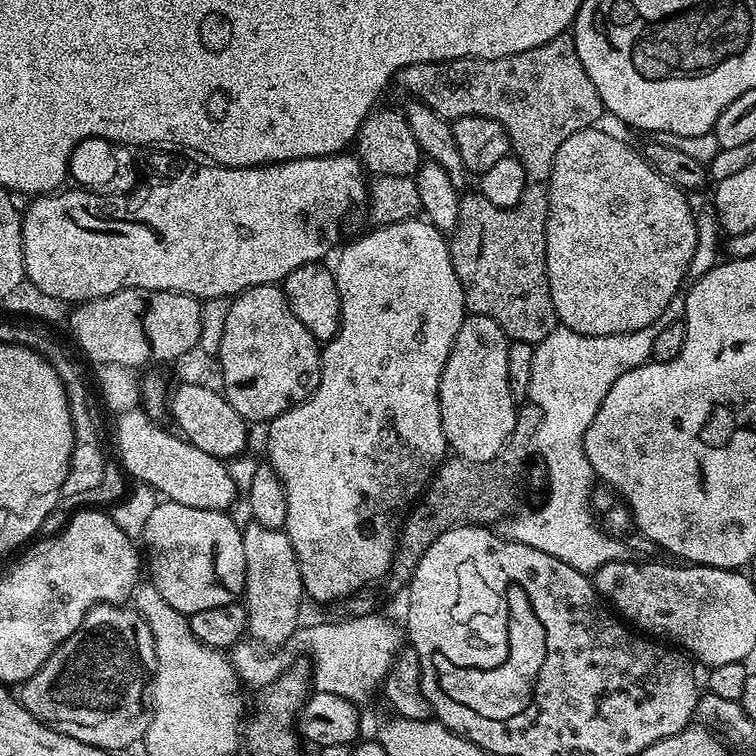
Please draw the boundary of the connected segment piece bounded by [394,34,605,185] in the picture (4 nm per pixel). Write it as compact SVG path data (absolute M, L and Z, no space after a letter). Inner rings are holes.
M568 34L506 58L411 64L397 72L394 80L412 95L413 101L445 116L449 122L463 116L494 118L507 130L511 151L522 162L533 185L543 185L549 179L552 164L561 155L560 147L575 132L596 124L605 111L586 66L582 66L582 58L578 58L575 39ZM563 52L568 52L568 60Z

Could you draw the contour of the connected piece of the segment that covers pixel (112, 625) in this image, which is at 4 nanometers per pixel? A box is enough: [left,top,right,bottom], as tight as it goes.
[18,604,151,754]

